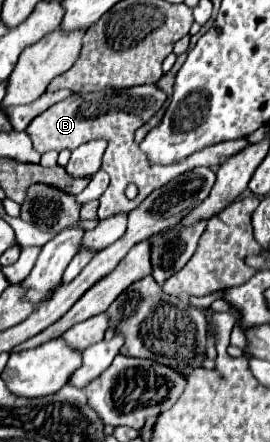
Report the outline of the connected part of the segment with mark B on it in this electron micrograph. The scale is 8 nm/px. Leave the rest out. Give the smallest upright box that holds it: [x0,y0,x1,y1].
[26,84,250,220]

